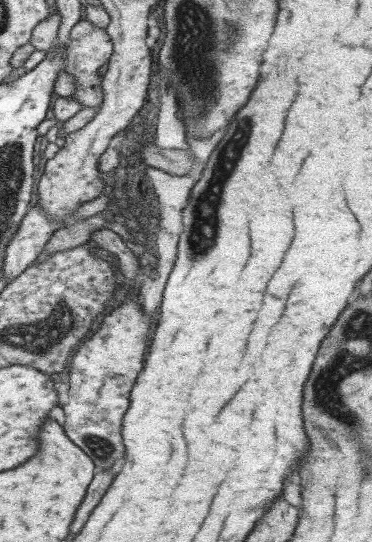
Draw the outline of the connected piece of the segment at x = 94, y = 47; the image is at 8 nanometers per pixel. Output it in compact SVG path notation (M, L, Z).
M78 20L69 32L69 38L65 47L63 70L71 75L74 82L74 91L71 97L82 107L98 107L101 104L103 93L101 90L101 76L96 74L97 69L108 61L112 53L112 44L107 33L89 21Z

